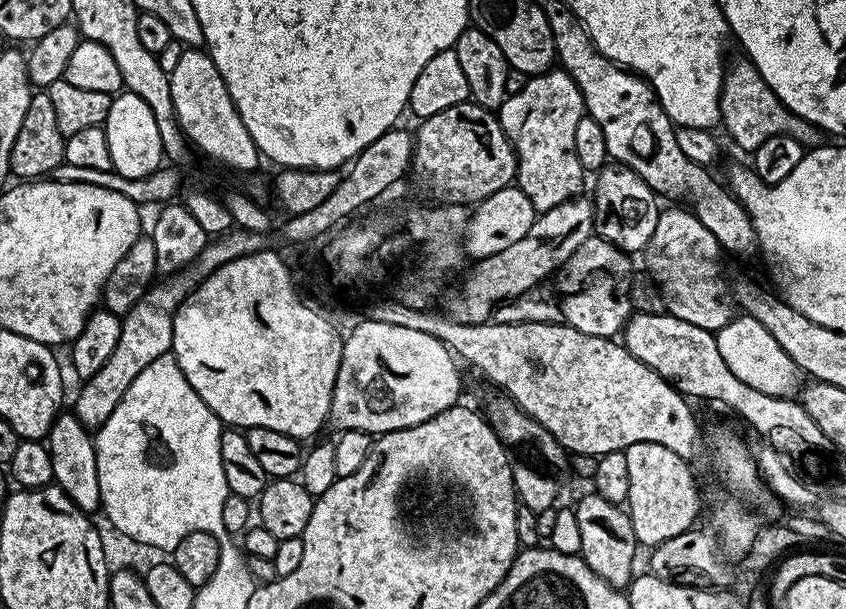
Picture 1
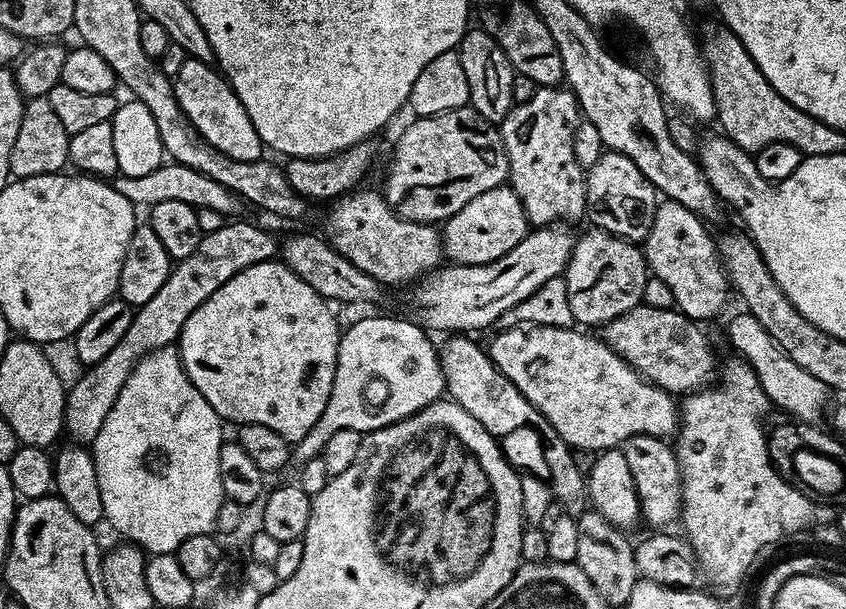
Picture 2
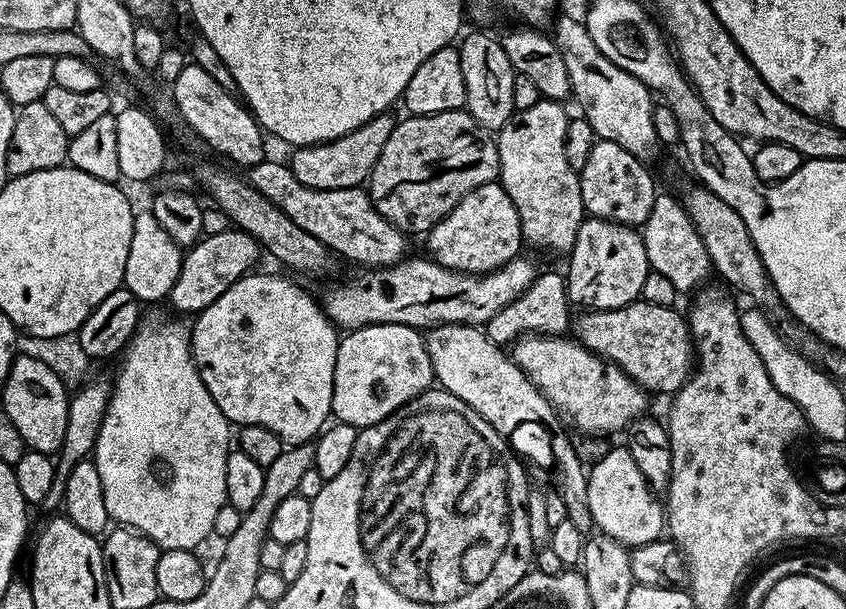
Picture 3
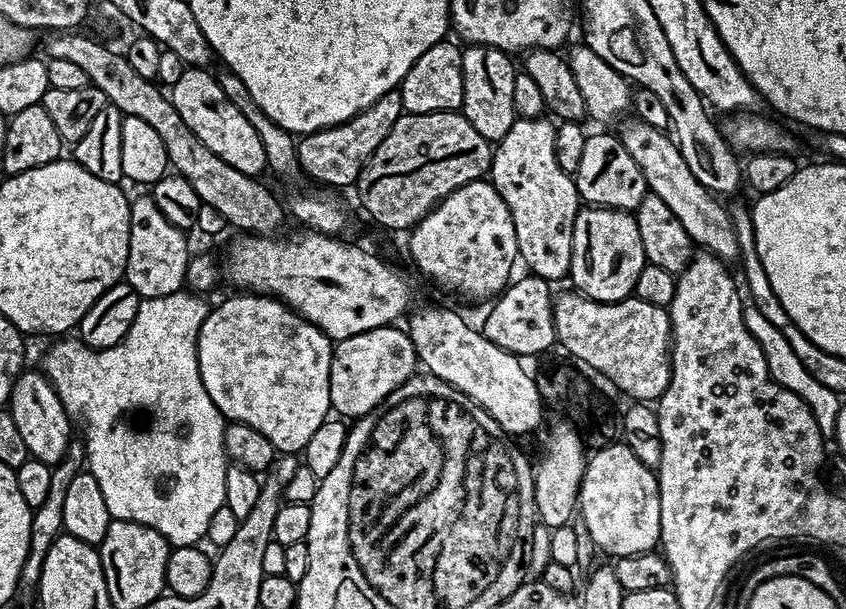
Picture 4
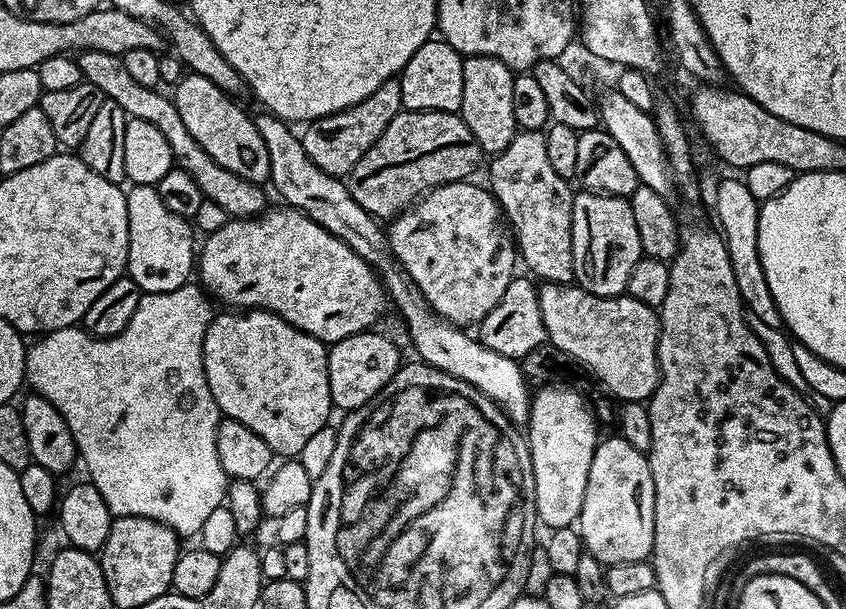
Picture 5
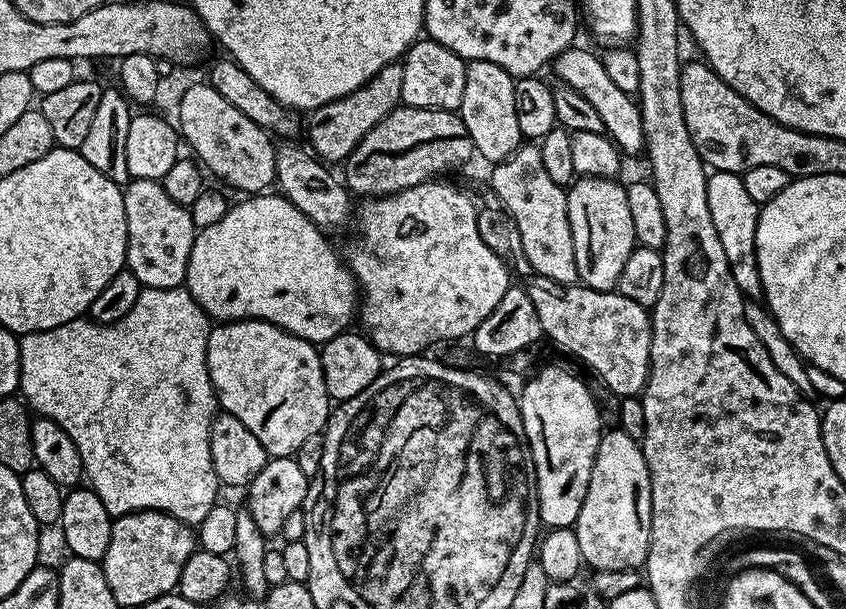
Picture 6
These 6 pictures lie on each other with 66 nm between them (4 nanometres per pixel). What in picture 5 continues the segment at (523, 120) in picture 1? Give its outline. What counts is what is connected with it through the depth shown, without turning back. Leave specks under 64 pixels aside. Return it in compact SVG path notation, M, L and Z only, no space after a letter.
M517 131L510 146L495 153L491 160L492 169L488 172L489 178L492 179L490 191L496 197L496 203L500 205L510 228L512 223L514 244L523 267L525 264L533 277L541 276L541 281L572 284L576 274L572 253L574 188L554 171L554 166L550 166L544 132Z

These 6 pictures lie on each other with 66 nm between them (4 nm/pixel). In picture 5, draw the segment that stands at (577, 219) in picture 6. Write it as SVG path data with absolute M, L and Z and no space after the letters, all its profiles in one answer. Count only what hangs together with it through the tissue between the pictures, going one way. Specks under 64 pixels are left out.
M577 191L572 197L572 253L577 285L594 295L621 295L628 287L634 266L642 259L631 203L623 196Z

